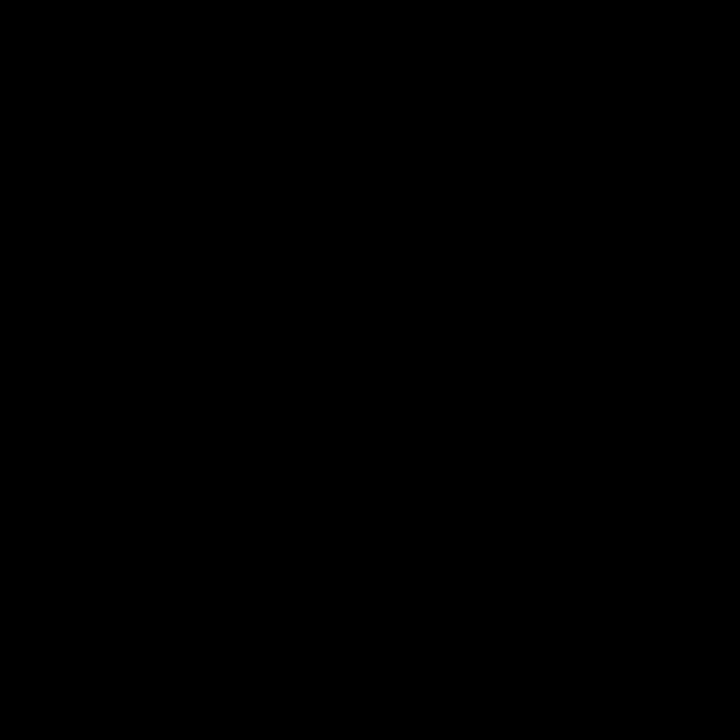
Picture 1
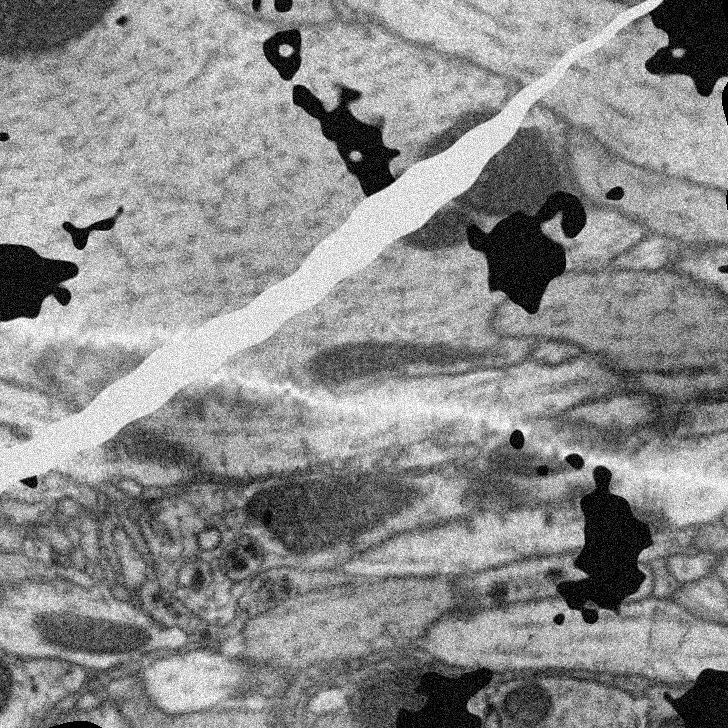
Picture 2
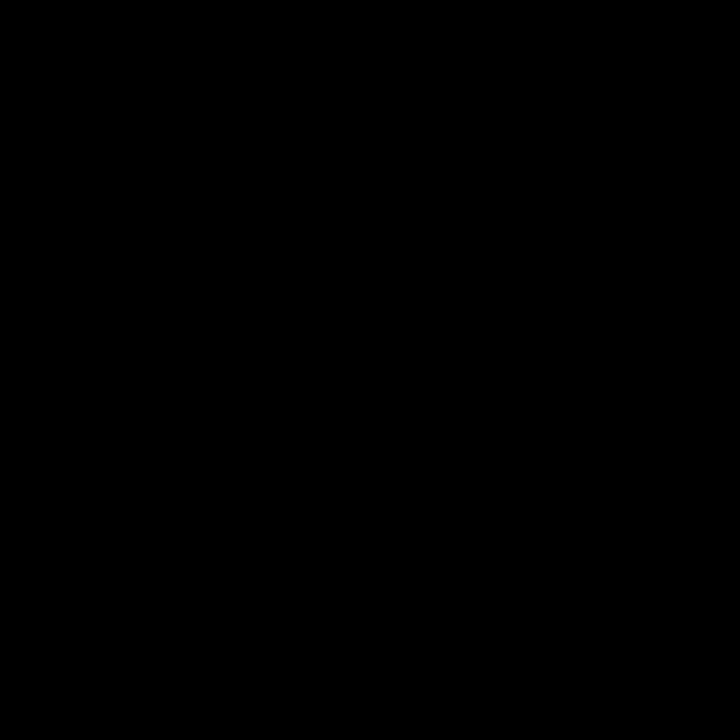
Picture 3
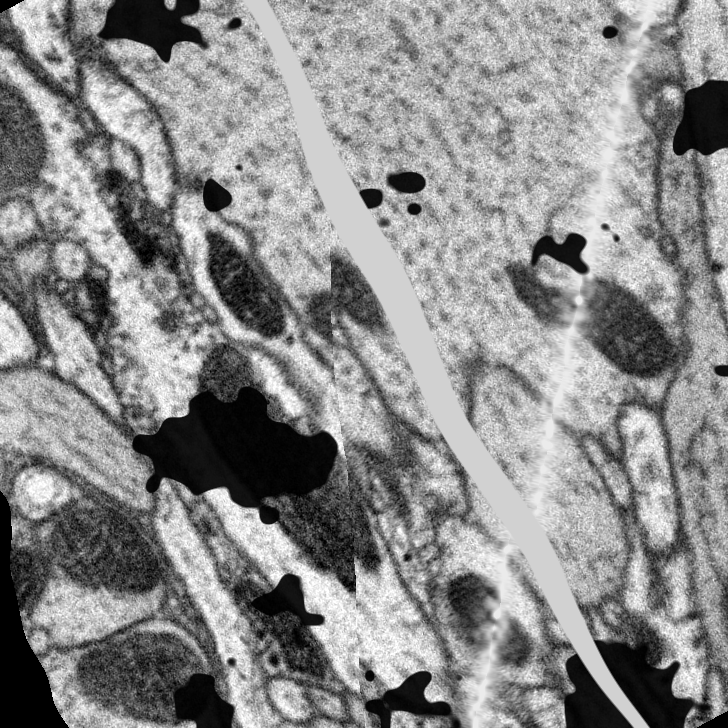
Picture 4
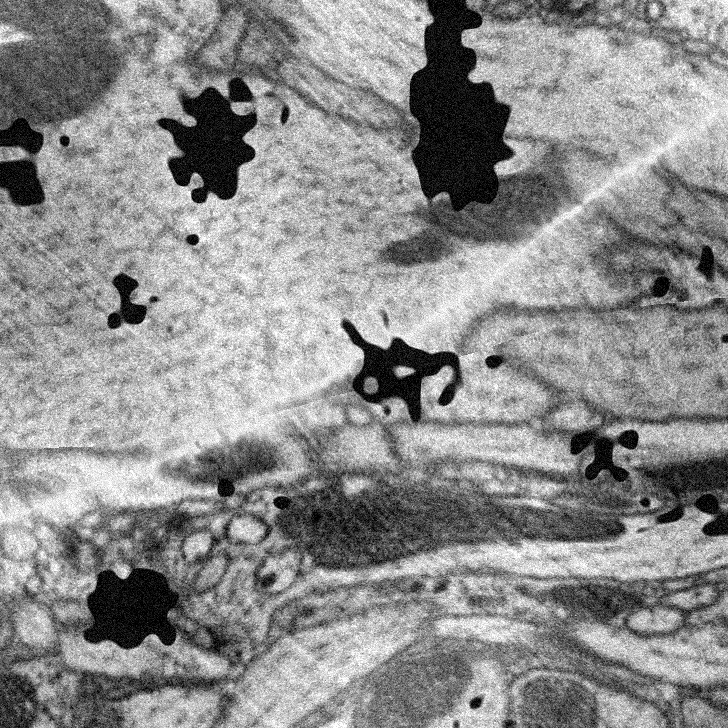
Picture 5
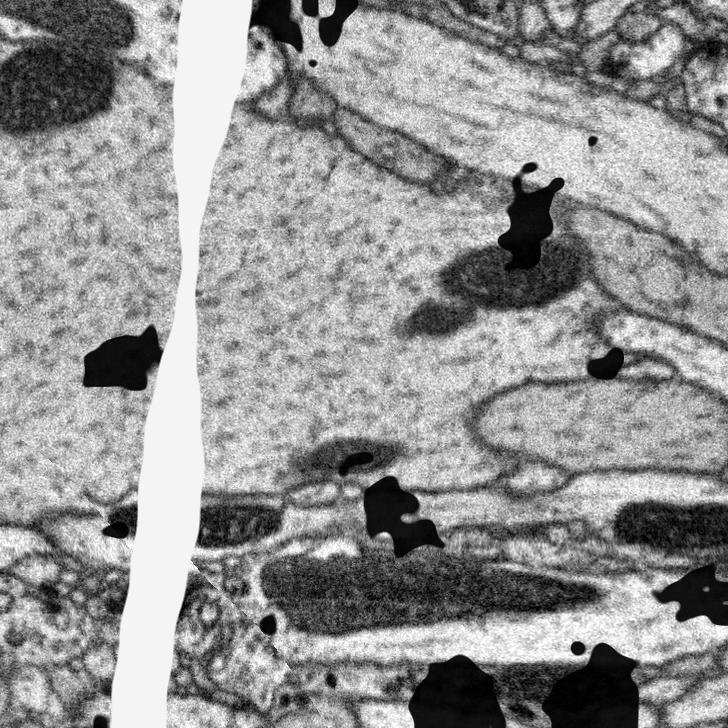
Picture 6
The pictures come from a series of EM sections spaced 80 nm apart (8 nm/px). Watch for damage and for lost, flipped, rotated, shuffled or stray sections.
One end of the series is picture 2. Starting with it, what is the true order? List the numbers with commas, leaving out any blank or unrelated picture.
2, 5, 6, 4

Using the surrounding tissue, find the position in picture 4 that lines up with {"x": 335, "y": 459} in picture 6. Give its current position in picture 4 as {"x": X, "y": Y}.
{"x": 354, "y": 301}

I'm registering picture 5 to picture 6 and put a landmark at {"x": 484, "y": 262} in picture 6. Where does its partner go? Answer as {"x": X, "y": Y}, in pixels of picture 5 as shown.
{"x": 444, "y": 206}

